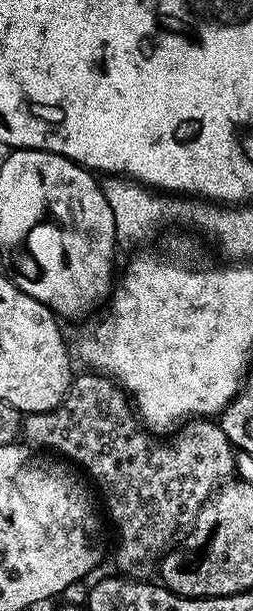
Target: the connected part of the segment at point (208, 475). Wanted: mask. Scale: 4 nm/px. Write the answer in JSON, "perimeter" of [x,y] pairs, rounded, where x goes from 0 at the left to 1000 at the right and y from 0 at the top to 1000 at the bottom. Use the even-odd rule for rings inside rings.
{"perimeter":[[[387,609],[328,610],[344,612],[320,614],[316,619],[308,614],[308,617],[285,624],[281,633],[265,638],[265,646],[249,651],[249,660],[225,668],[182,671],[178,674],[146,674],[142,678],[111,678],[95,682],[83,717],[103,728],[126,733],[182,733],[190,738],[213,740],[221,745],[245,746],[277,753],[292,761],[324,766],[336,771],[340,781],[383,797],[387,807],[403,810],[403,813],[407,809],[423,813],[423,835],[415,828],[415,841],[419,846],[423,841],[439,846],[439,854],[455,859],[455,920],[486,931],[474,935],[518,936],[530,926],[565,926],[577,920],[605,918],[601,921],[609,921],[617,917],[640,915],[680,889],[711,879],[715,871],[735,869],[755,856],[771,853],[771,840],[810,827],[822,815],[830,815],[885,789],[901,787],[901,784],[925,777],[913,774],[929,769],[937,738],[929,732],[913,728],[905,714],[889,714],[889,707],[866,699],[862,689],[838,687],[818,681],[759,684],[719,692],[672,714],[617,714],[565,696],[526,663],[522,653],[466,625]]]}

